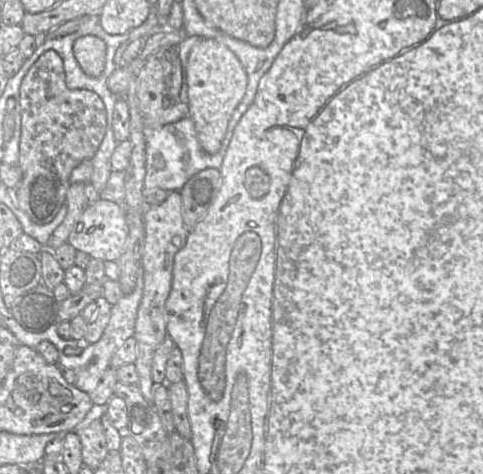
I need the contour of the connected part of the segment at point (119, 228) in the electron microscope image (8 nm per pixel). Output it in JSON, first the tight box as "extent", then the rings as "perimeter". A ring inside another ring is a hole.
{"extent":[67,197,129,263],"perimeter":[[[96,197],[88,203],[75,222],[67,243],[91,258],[102,260],[105,263],[114,263],[125,252],[128,236],[129,227],[123,205]]]}

